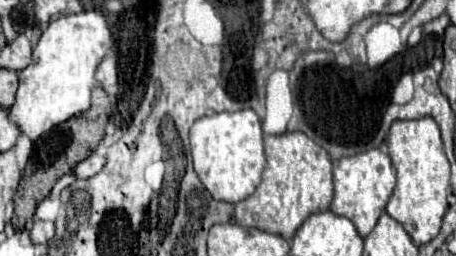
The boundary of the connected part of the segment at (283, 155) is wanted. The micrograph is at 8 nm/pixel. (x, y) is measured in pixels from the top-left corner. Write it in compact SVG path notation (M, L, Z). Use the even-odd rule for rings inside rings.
M287 131L265 137L267 167L253 195L235 205L235 219L241 227L259 227L291 239L309 213L329 209L333 199L333 163L329 153L301 131Z

